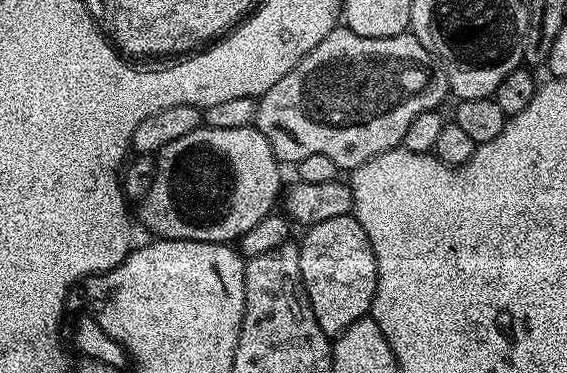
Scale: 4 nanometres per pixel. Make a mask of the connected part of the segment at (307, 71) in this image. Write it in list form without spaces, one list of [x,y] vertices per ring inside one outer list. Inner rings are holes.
[[[332,27],[325,39],[299,60],[293,71],[277,79],[277,83],[261,95],[253,125],[269,139],[280,162],[294,163],[308,155],[325,155],[333,159],[341,171],[350,171],[391,149],[400,148],[411,124],[423,113],[436,112],[446,97],[449,97],[447,76],[437,71],[435,58],[414,33],[366,37],[346,27]],[[406,81],[419,90],[398,101],[394,97],[395,88]]]

